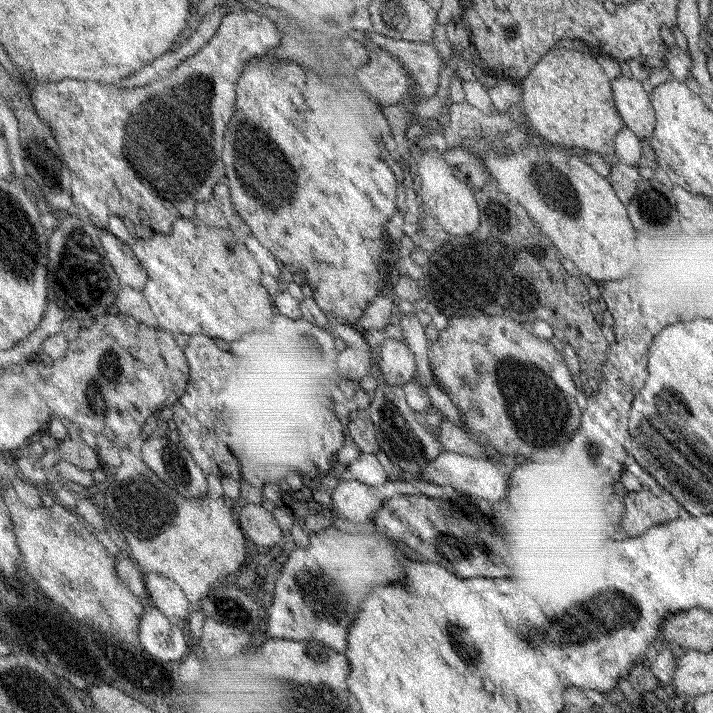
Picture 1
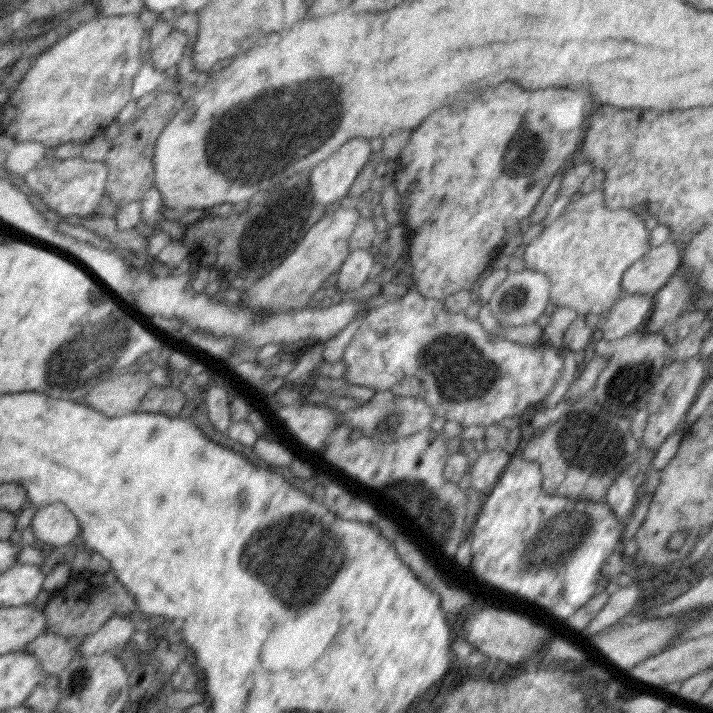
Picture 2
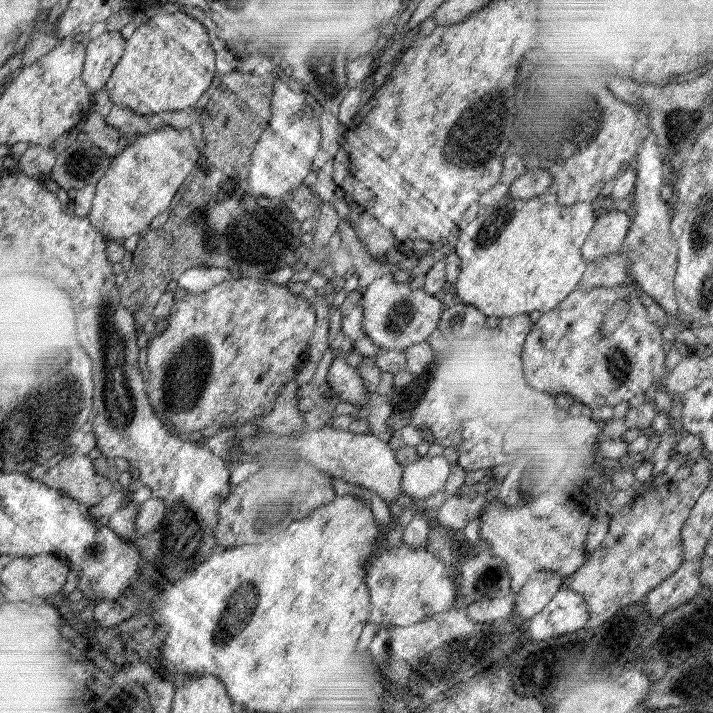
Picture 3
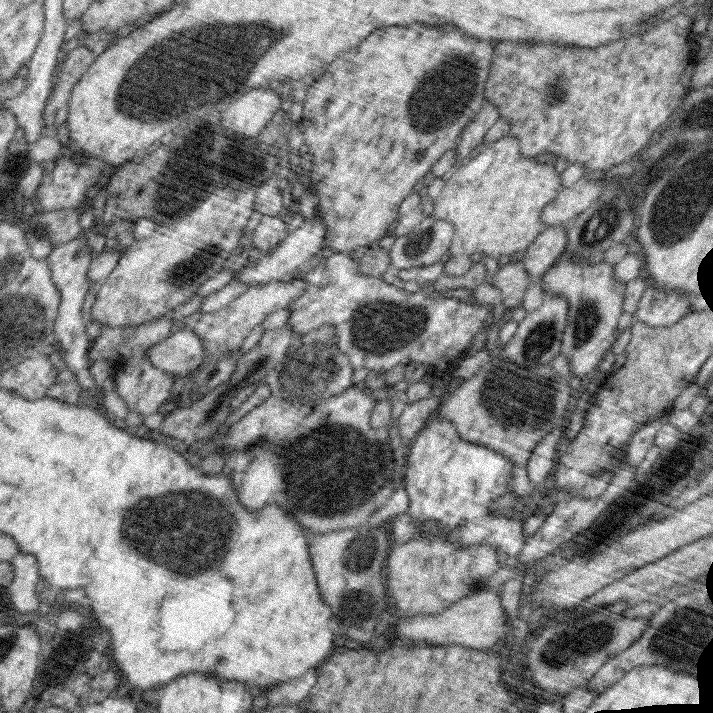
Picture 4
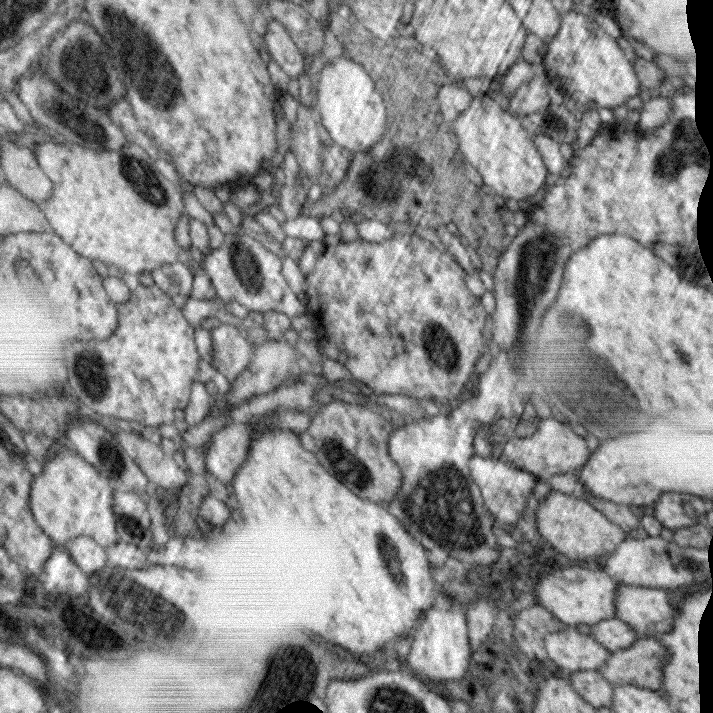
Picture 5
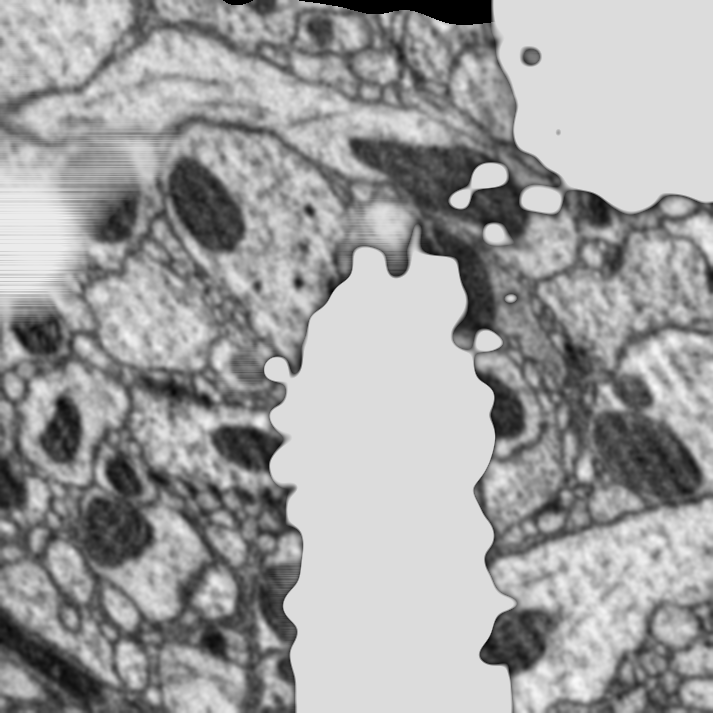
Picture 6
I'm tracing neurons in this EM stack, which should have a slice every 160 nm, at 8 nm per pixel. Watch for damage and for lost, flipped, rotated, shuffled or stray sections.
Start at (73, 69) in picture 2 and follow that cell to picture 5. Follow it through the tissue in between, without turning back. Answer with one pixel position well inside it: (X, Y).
(581, 60)

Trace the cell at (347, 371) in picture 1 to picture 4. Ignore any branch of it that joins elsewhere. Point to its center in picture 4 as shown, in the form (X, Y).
(308, 239)

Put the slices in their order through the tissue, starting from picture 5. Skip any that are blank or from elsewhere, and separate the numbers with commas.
5, 3, 1, 6, 4, 2

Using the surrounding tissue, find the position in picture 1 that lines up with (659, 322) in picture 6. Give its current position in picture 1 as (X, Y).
(707, 322)

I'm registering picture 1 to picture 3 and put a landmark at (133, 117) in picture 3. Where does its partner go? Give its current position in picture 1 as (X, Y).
(604, 164)

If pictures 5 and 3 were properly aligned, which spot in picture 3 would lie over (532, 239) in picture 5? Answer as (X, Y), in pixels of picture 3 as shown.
(97, 285)

